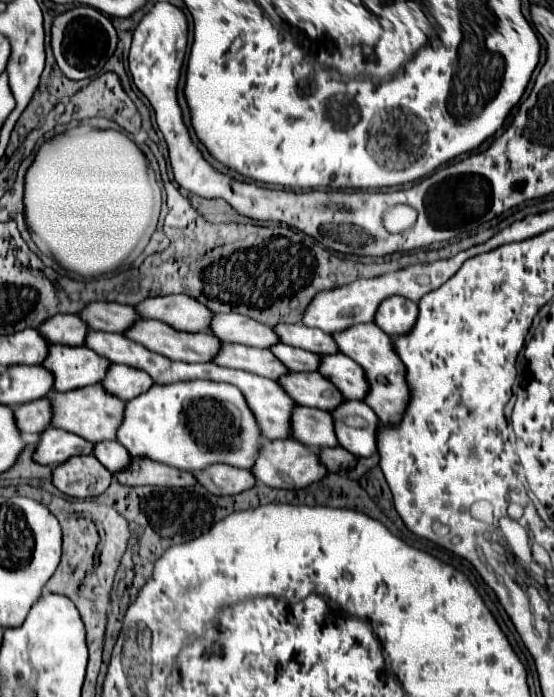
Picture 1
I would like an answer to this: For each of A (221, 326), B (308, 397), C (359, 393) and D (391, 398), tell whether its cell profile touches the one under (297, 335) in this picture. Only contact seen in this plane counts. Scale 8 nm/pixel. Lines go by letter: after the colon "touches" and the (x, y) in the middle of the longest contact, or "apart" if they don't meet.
A: touches (277, 334)
B: apart
C: touches (330, 354)
D: touches (336, 343)

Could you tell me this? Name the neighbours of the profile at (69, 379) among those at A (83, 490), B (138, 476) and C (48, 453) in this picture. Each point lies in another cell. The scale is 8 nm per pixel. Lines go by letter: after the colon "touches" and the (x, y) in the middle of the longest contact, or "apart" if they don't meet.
A: apart
B: apart
C: apart

